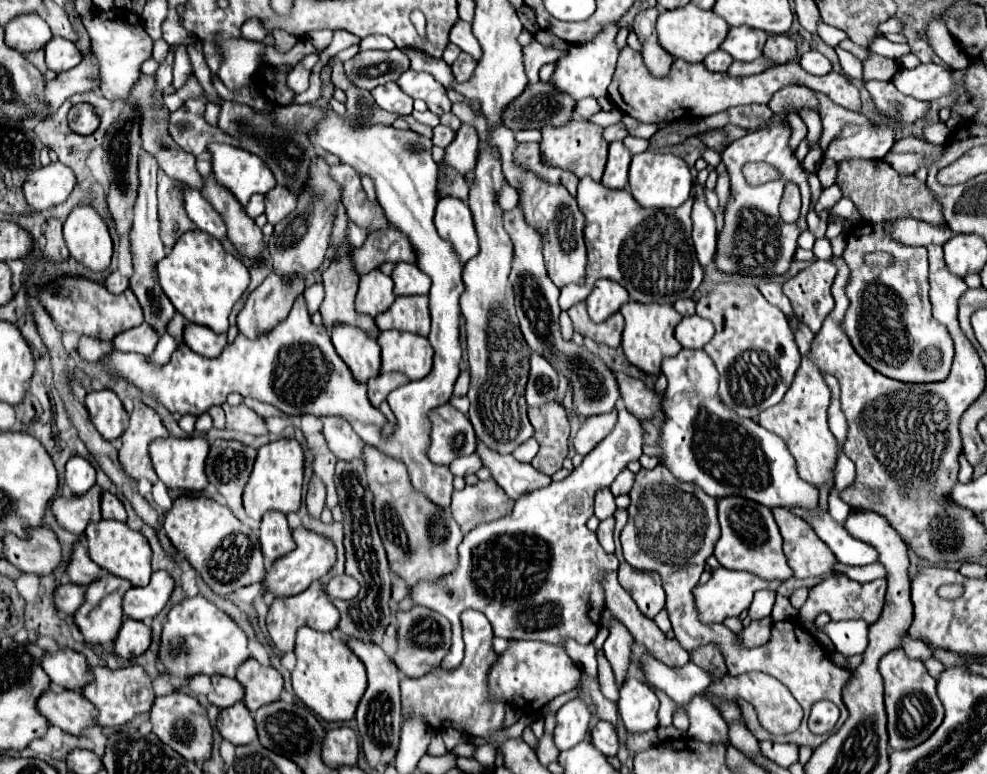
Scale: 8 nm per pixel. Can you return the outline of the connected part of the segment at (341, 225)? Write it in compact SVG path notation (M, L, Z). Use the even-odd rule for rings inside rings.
M340 204L338 206L338 212L336 212L336 222L334 222L334 230L332 230L332 246L338 250L338 256L336 260L328 266L328 270L322 272L322 282L324 282L324 288L326 288L326 298L320 306L320 314L322 314L322 324L324 328L330 332L334 324L348 324L348 326L356 326L356 328L362 328L370 338L378 338L380 330L378 326L374 324L374 318L370 316L362 316L354 310L354 296L358 292L358 274L352 270L352 260L350 260L350 250L352 246L344 240L344 232L346 232L346 224L348 224L348 216L344 212L344 206Z

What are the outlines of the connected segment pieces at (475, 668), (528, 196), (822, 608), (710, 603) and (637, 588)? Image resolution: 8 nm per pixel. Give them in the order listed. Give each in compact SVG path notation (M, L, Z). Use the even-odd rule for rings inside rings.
M466 610L462 614L462 628L466 644L462 664L454 670L438 666L422 678L404 678L400 682L402 710L422 716L436 730L454 726L460 732L480 736L486 742L490 742L490 736L494 732L504 730L504 704L500 700L494 700L488 692L488 674L494 662L498 660L498 654L492 648L494 634L486 616L482 616L482 612L476 610Z
M466 102L462 104L454 104L452 112L462 120L462 122L470 122L478 128L478 136L486 140L486 136L490 136L488 140L494 142L500 148L500 156L502 156L502 172L508 180L510 186L514 186L520 192L520 206L524 210L524 216L530 224L534 224L534 228L538 228L544 236L544 260L546 260L546 270L550 280L558 286L564 288L568 284L584 284L586 278L586 246L584 246L584 234L582 234L582 212L578 212L578 204L576 198L572 198L566 188L558 188L554 184L546 184L544 180L540 180L538 176L514 166L512 160L512 152L516 148L516 140L514 140L514 132L506 126L496 126L494 130L486 130L486 118L474 116L470 112L470 106Z
M832 574L820 584L816 584L810 590L810 596L804 604L804 616L806 618L816 618L818 612L826 612L832 620L858 620L862 618L866 624L874 624L880 618L882 606L884 606L884 594L886 594L886 580L878 578L868 584L860 584L850 580L844 574Z
M718 568L712 572L712 578L706 584L698 584L694 588L694 604L698 610L698 620L702 624L714 624L714 622L724 622L730 616L740 616L740 612L750 606L756 590L762 590L762 588L778 590L778 586L780 586L778 580L766 582L750 572L736 572L736 570Z
M626 508L616 510L616 530L613 532L615 543L615 556L620 560L618 568L618 582L622 588L626 588L632 594L632 600L640 608L640 612L648 618L654 618L662 608L664 608L664 588L660 584L660 578L654 578L650 572L634 570L622 556L622 546L620 543L620 530L628 522L628 512Z

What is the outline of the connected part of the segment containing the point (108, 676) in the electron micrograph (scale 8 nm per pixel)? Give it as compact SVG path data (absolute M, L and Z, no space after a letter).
M134 664L118 670L98 666L98 668L92 668L92 672L94 672L94 682L88 684L82 692L94 706L100 708L100 716L98 716L100 726L122 726L132 718L136 718L138 714L150 710L156 694L150 686L150 676L144 672L142 666Z

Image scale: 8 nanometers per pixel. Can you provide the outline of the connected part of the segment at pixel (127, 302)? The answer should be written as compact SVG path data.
M68 276L68 286L64 284L66 278L58 278L58 286L56 282L52 282L44 286L40 292L40 302L46 306L48 314L62 330L94 336L98 340L112 340L116 334L136 328L138 324L144 322L142 308L130 290L114 296L106 290L104 284L96 284L84 278L70 278L70 276Z

